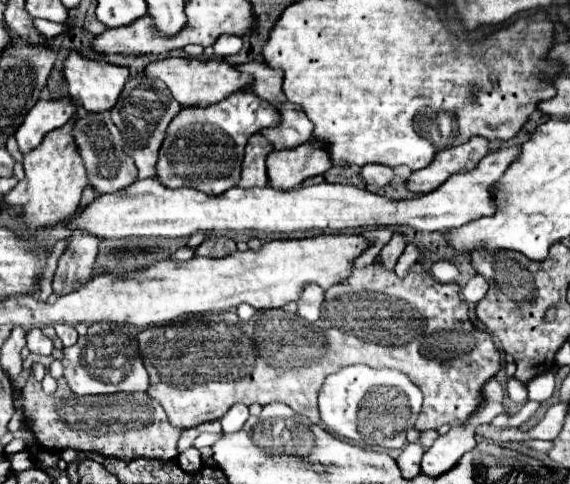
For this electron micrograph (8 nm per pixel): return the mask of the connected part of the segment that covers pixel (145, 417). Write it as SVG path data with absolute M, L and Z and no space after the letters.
M30 376L22 388L22 396L26 424L34 432L38 444L46 450L62 452L64 448L74 448L118 460L174 460L178 456L178 438L182 430L168 422L162 406L150 400L146 392L100 396L100 416L90 416L92 410L98 410L96 398L80 398L72 394L64 378L58 378L58 390L54 394L46 394L34 376Z

